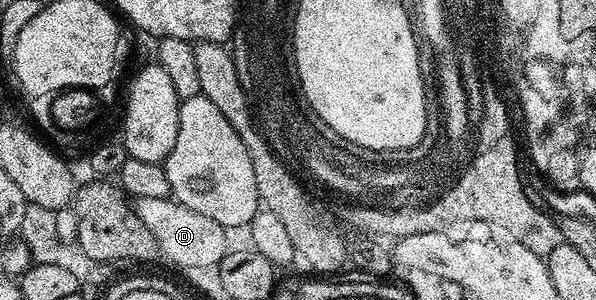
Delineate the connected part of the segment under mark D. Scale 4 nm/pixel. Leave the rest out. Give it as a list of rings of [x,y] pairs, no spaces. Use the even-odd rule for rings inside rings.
[[[144,198],[133,201],[133,208],[142,224],[154,234],[160,244],[161,255],[182,268],[192,270],[217,267],[230,250],[228,232],[203,211],[180,204],[172,198]]]

